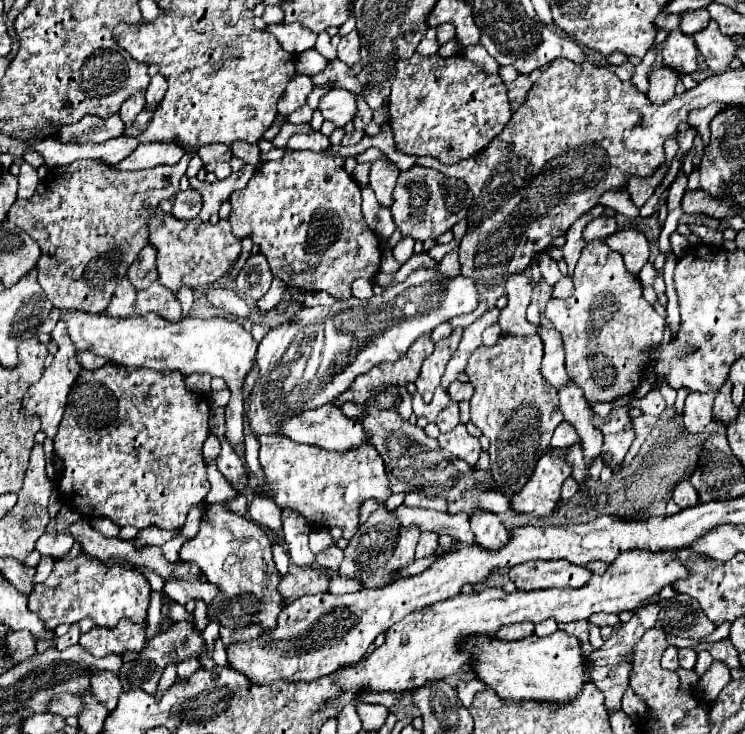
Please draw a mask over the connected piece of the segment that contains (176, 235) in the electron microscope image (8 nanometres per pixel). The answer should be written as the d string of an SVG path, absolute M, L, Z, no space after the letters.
M159 210L157 216L149 220L149 230L149 242L157 250L159 284L169 288L173 294L177 294L183 286L197 292L209 288L211 282L229 272L229 268L241 254L241 240L233 236L231 224L227 220L221 220L215 226L201 220L181 222L175 216L163 214Z

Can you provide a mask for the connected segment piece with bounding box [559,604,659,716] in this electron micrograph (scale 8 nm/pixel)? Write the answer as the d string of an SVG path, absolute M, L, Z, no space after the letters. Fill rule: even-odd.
M649 604L649 606L639 608L629 622L621 624L621 626L611 634L611 638L605 640L605 644L603 644L599 650L593 650L591 644L589 644L589 640L587 640L587 622L565 622L565 624L559 624L559 630L577 636L577 638L581 640L581 644L585 644L585 656L589 656L589 660L593 660L593 668L589 668L589 674L591 674L589 678L591 678L591 682L603 692L603 696L605 696L605 710L607 710L609 716L621 710L623 692L629 688L633 648L635 648L637 640L641 640L641 636L645 634L645 630L649 630L649 628L655 626L657 614L659 614L659 606L657 606L657 604Z

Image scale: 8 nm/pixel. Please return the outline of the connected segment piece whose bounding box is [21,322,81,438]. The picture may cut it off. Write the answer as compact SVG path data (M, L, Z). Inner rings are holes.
M57 322L55 330L51 332L51 340L59 346L59 352L55 354L51 366L45 368L41 380L35 382L35 384L23 394L23 400L21 400L21 412L35 412L35 416L39 418L41 430L45 432L47 438L55 438L57 426L59 426L61 416L63 416L63 410L65 410L67 392L69 392L69 388L71 388L71 384L73 384L73 378L77 378L77 372L81 370L81 366L79 366L77 360L75 360L77 350L73 350L73 344L71 344L69 336L65 336L65 324Z

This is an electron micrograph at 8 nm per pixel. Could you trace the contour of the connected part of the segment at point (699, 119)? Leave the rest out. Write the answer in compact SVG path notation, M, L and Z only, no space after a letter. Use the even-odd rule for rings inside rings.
M711 104L711 106L703 108L703 110L693 110L693 112L689 114L689 118L687 118L689 126L693 126L693 128L699 130L699 134L703 136L703 142L705 142L705 144L709 142L709 132L707 132L707 126L705 126L705 124L707 124L707 120L713 118L721 108L727 108L727 104Z

